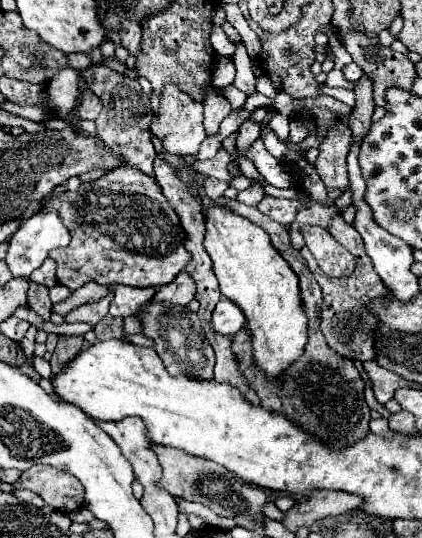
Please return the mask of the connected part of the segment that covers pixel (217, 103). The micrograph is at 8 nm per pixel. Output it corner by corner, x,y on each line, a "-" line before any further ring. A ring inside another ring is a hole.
213,84
205,86
205,92
207,92
207,94
205,94
205,100
203,100
203,104
205,104
205,122
203,122
203,126
205,126
207,134
213,136
213,134
219,132
221,120
223,120
225,116
229,116
231,104
215,92

